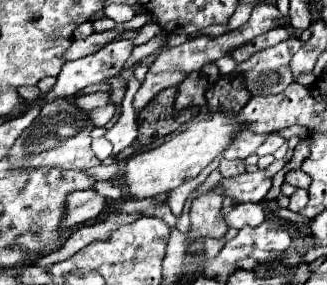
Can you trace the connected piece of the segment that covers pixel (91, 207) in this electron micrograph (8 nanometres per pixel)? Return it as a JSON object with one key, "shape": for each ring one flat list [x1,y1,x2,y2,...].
{"shape":[[75,191,67,199,67,215,63,215,63,223,59,223,59,229,71,229,83,223,89,223,97,219,97,215,105,207,105,197,101,197,97,191]]}

